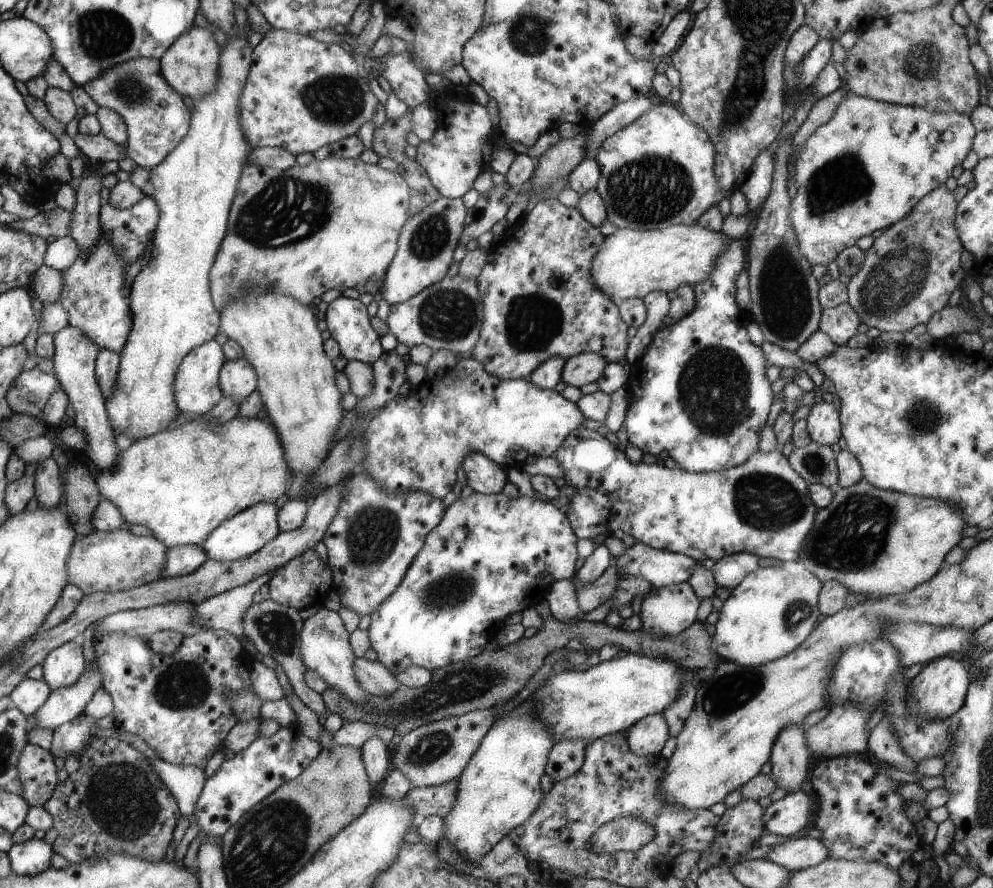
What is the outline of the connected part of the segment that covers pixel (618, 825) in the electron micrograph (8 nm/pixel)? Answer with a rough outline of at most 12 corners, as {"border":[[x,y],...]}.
{"border":[[617,816],[592,834],[596,854],[638,851],[655,838],[640,817]]}

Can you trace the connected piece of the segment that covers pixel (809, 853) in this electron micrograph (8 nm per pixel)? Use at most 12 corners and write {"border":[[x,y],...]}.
{"border":[[800,838],[772,846],[763,858],[791,871],[828,856],[821,839]]}

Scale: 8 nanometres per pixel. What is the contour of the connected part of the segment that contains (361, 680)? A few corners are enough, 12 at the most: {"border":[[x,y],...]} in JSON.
{"border":[[354,659],[358,684],[368,693],[386,696],[400,682],[380,661]]}

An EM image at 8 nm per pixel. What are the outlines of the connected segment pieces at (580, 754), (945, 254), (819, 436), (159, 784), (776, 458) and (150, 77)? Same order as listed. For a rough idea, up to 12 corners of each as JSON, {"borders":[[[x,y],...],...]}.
{"borders":[[[558,741],[547,756],[554,781],[583,765],[590,741]],[[946,185],[865,251],[848,302],[872,333],[927,324],[960,286]],[[814,403],[807,417],[812,441],[836,444],[843,427],[835,404]],[[96,737],[45,804],[74,864],[162,861],[182,811],[145,754]],[[597,431],[553,455],[580,538],[798,561],[818,512],[777,450],[696,473]],[[158,59],[84,88],[126,119],[126,156],[150,170],[189,132],[190,110]]]}

